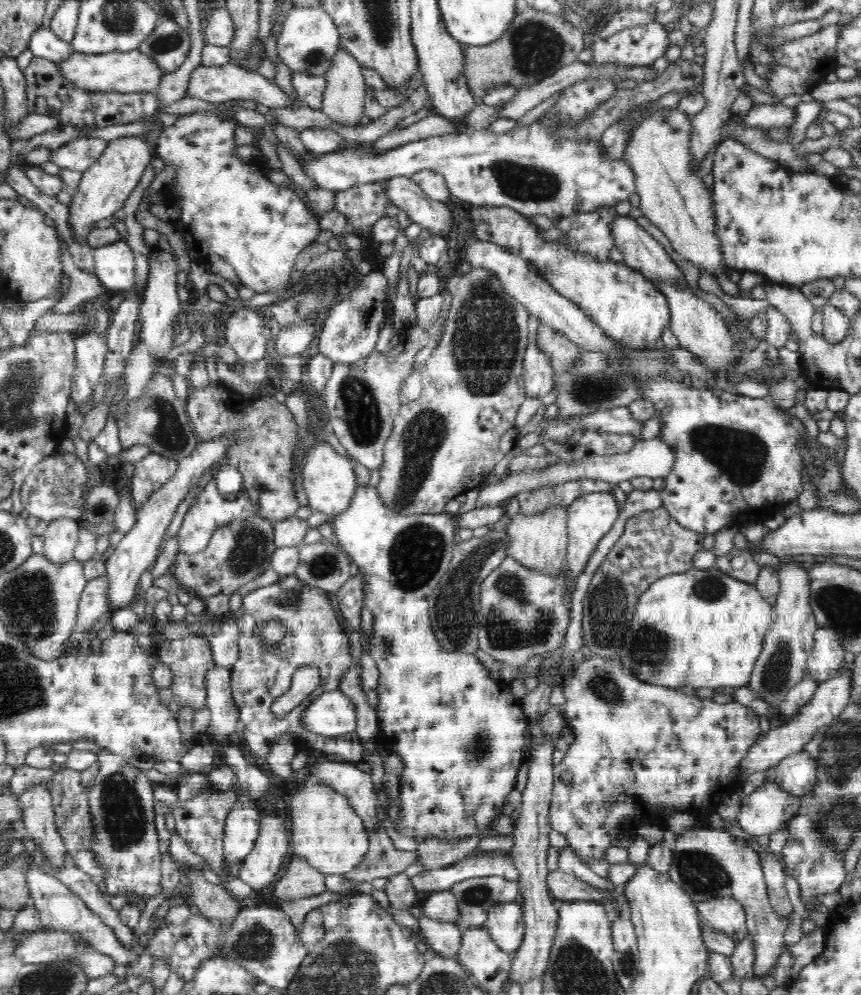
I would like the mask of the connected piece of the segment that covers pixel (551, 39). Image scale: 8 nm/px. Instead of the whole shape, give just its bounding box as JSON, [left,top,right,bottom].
[464,7,587,97]

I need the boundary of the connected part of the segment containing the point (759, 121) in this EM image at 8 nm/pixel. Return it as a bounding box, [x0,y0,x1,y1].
[741,99,795,131]

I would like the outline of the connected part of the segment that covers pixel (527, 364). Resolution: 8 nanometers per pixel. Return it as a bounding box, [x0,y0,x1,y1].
[523,341,553,398]

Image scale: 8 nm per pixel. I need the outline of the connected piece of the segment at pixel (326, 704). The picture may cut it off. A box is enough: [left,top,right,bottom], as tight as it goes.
[300,689,357,737]

